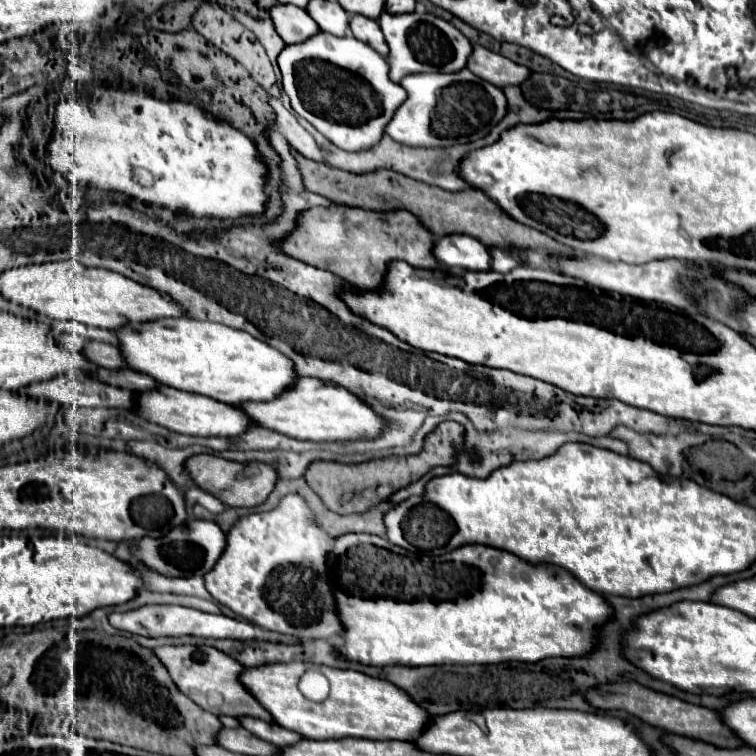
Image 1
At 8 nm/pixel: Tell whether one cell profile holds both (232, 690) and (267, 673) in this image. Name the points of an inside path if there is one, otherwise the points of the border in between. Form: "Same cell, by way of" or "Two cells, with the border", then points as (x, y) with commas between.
Two cells, with the border (244, 667), (243, 673), (239, 675), (240, 682), (245, 685), (251, 695), (258, 699), (264, 710), (267, 710), (268, 714), (272, 715), (273, 722)

